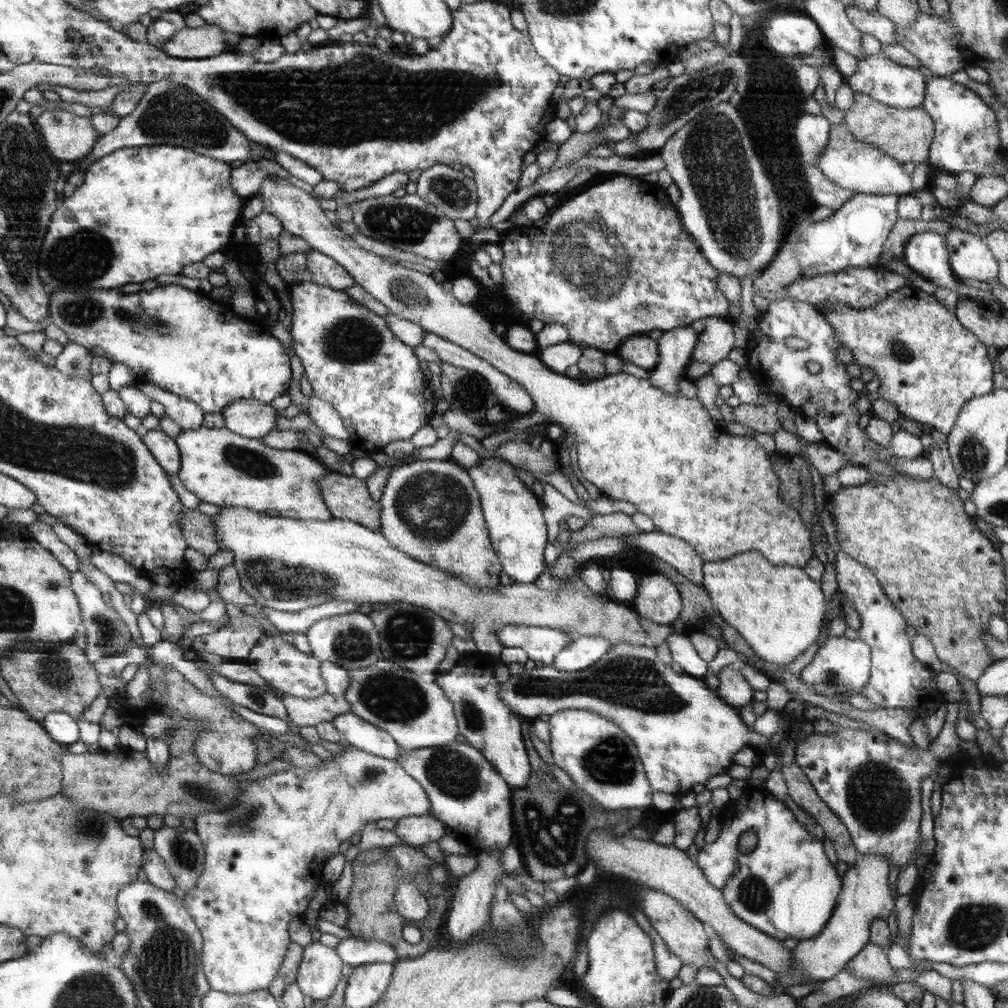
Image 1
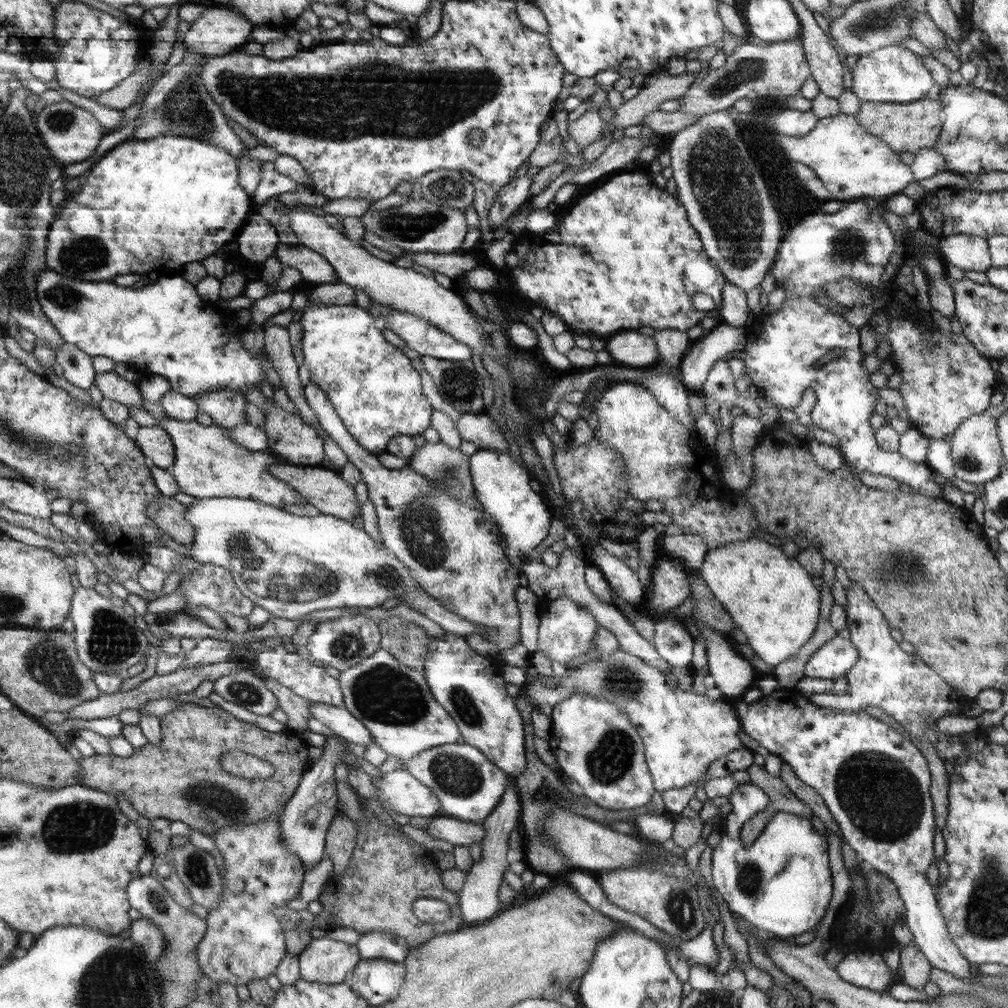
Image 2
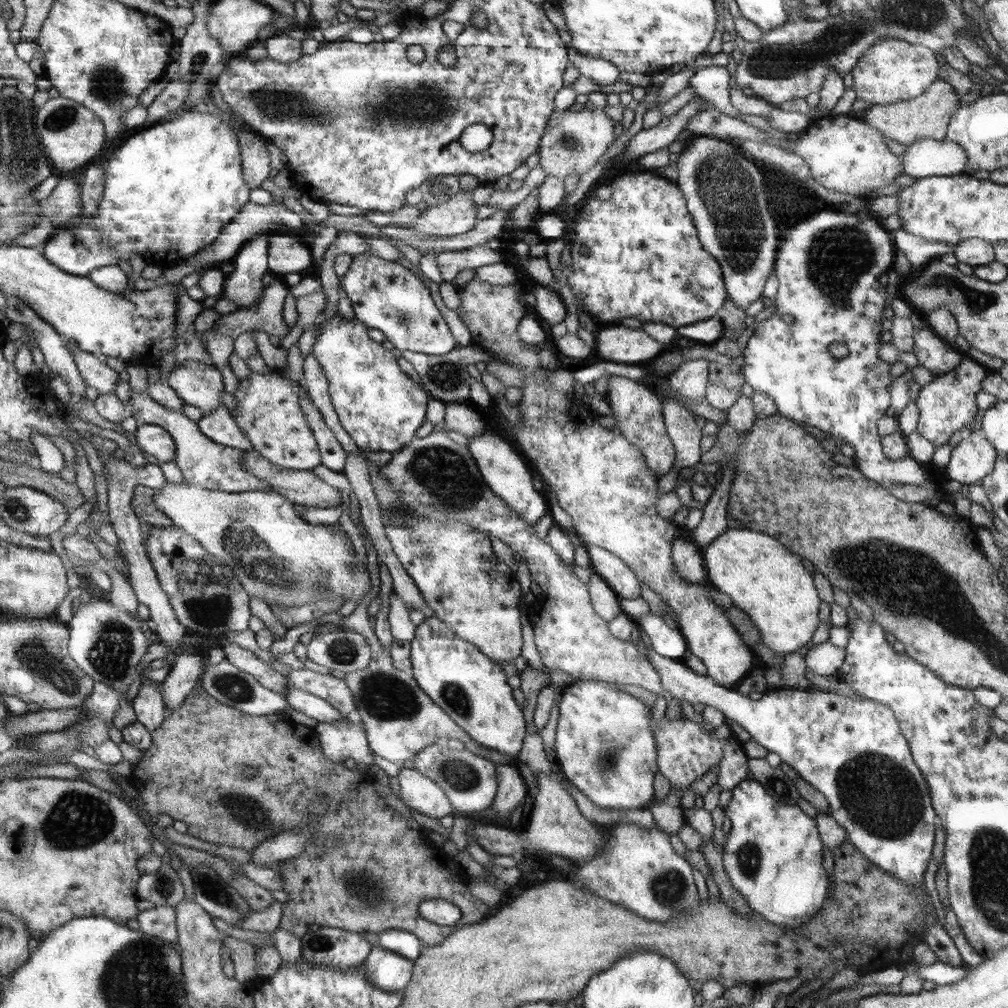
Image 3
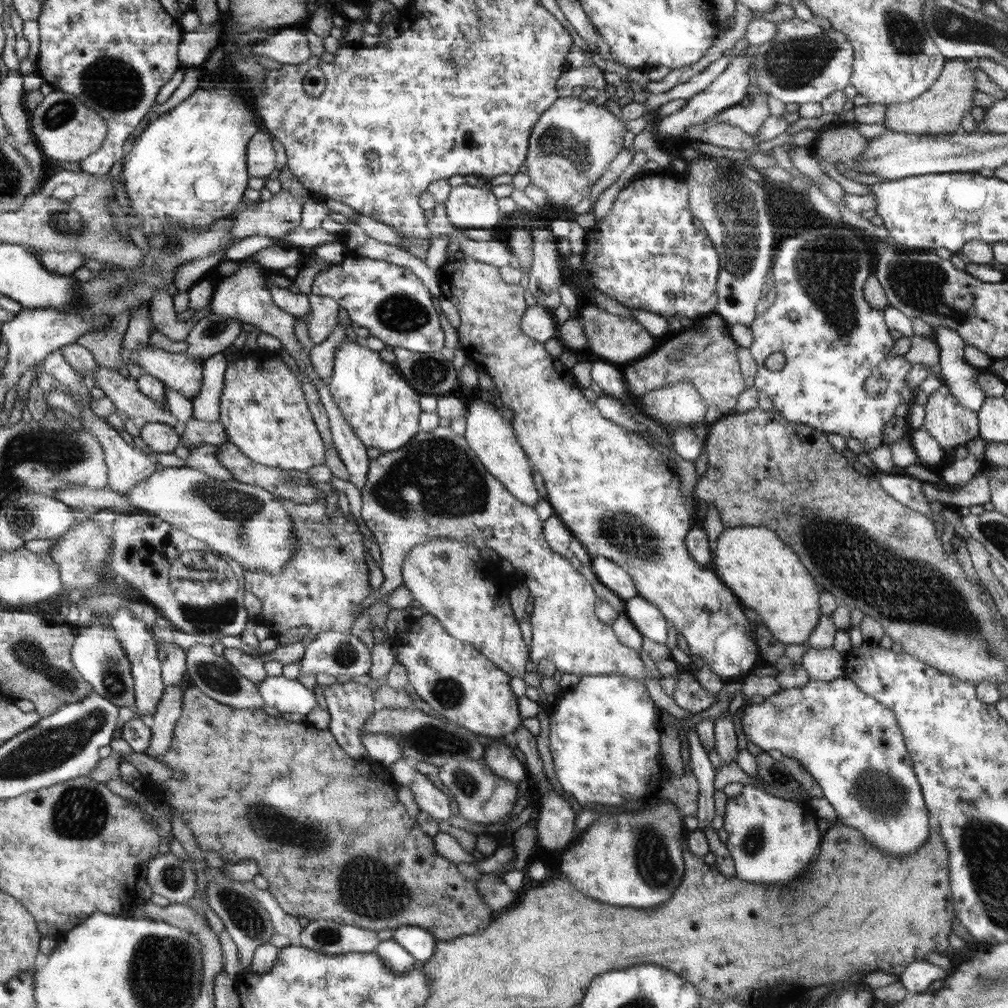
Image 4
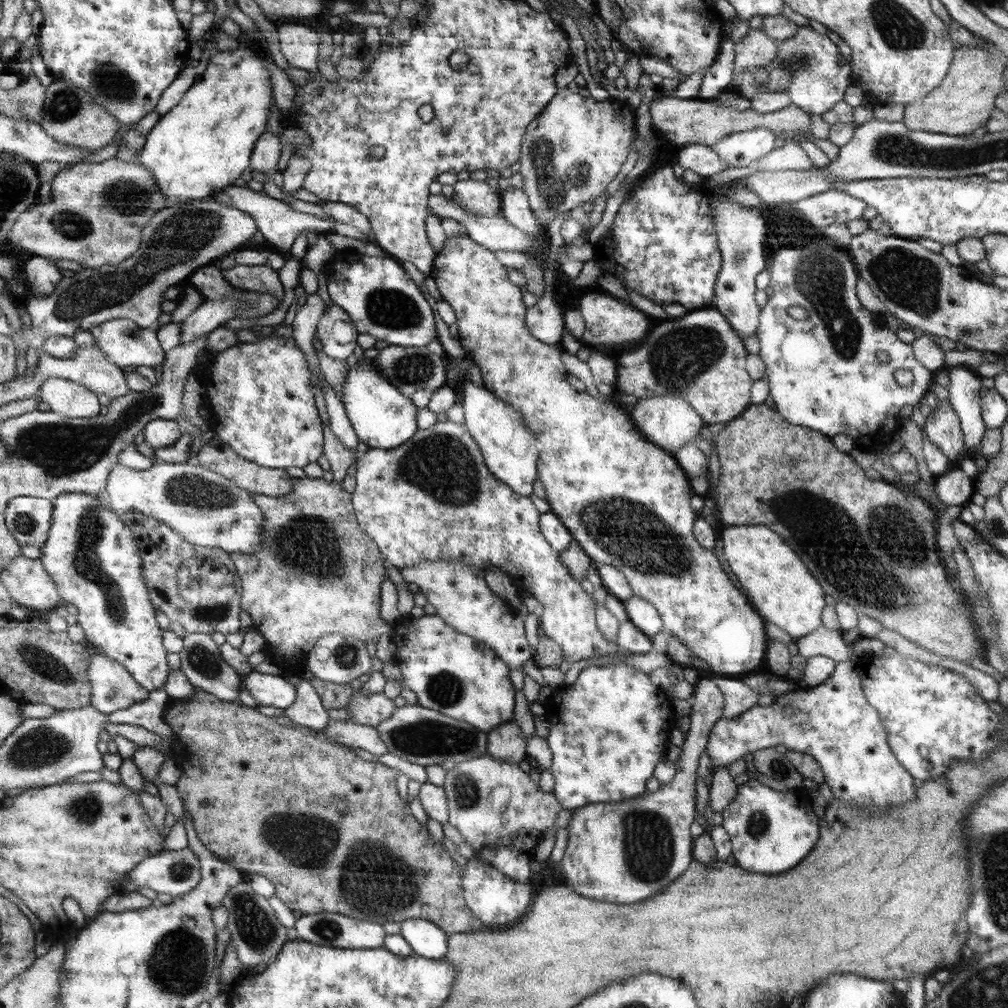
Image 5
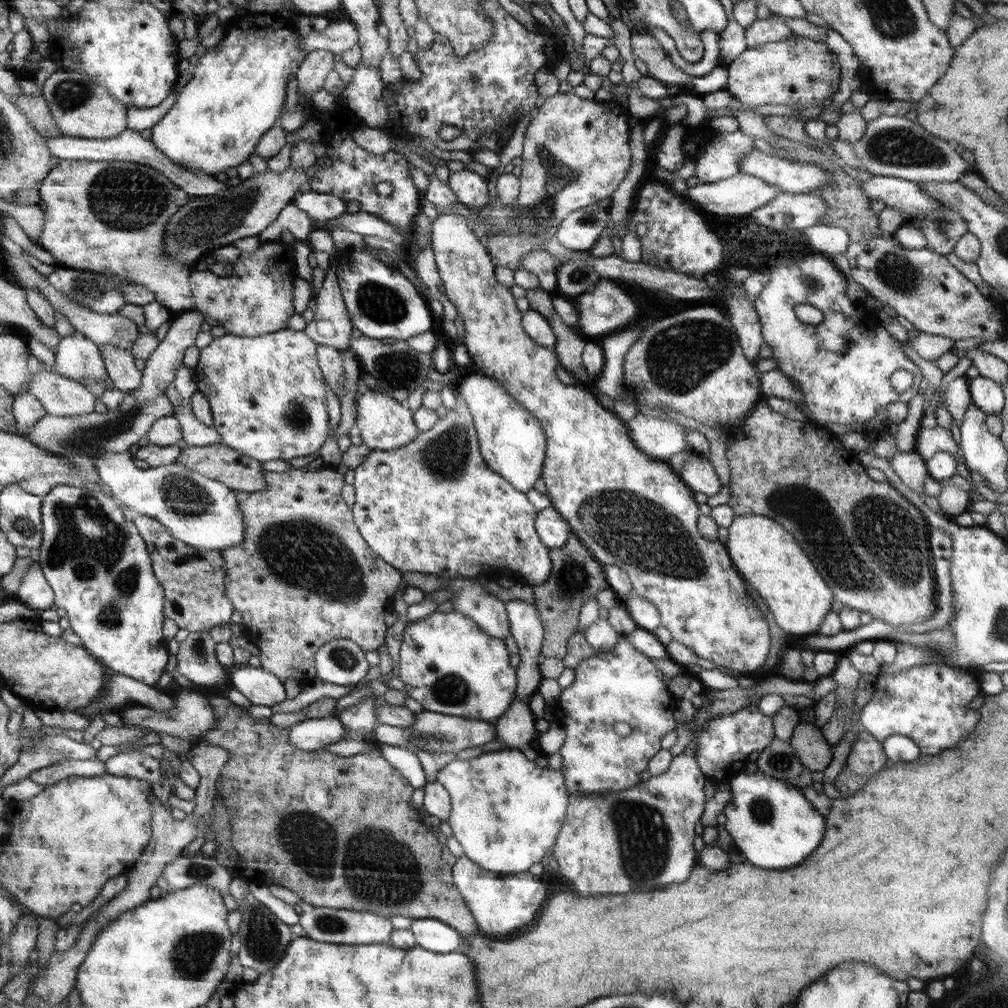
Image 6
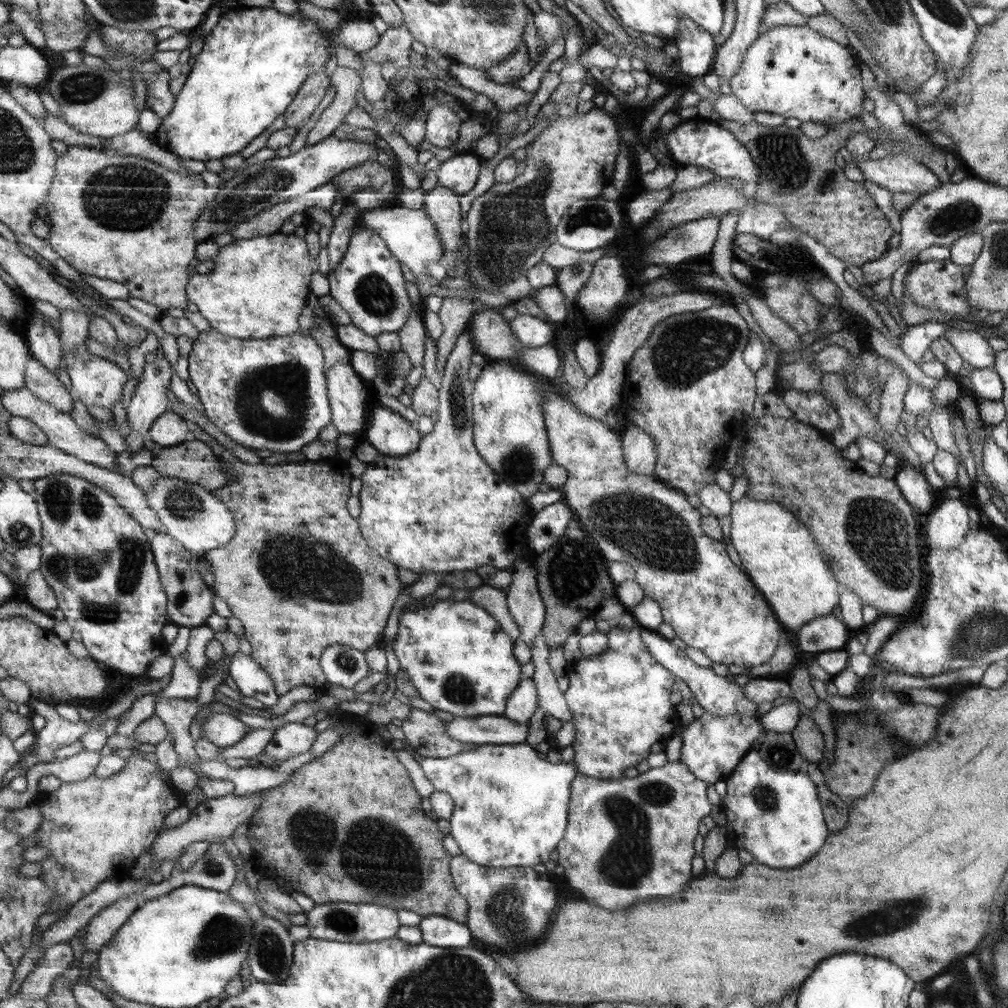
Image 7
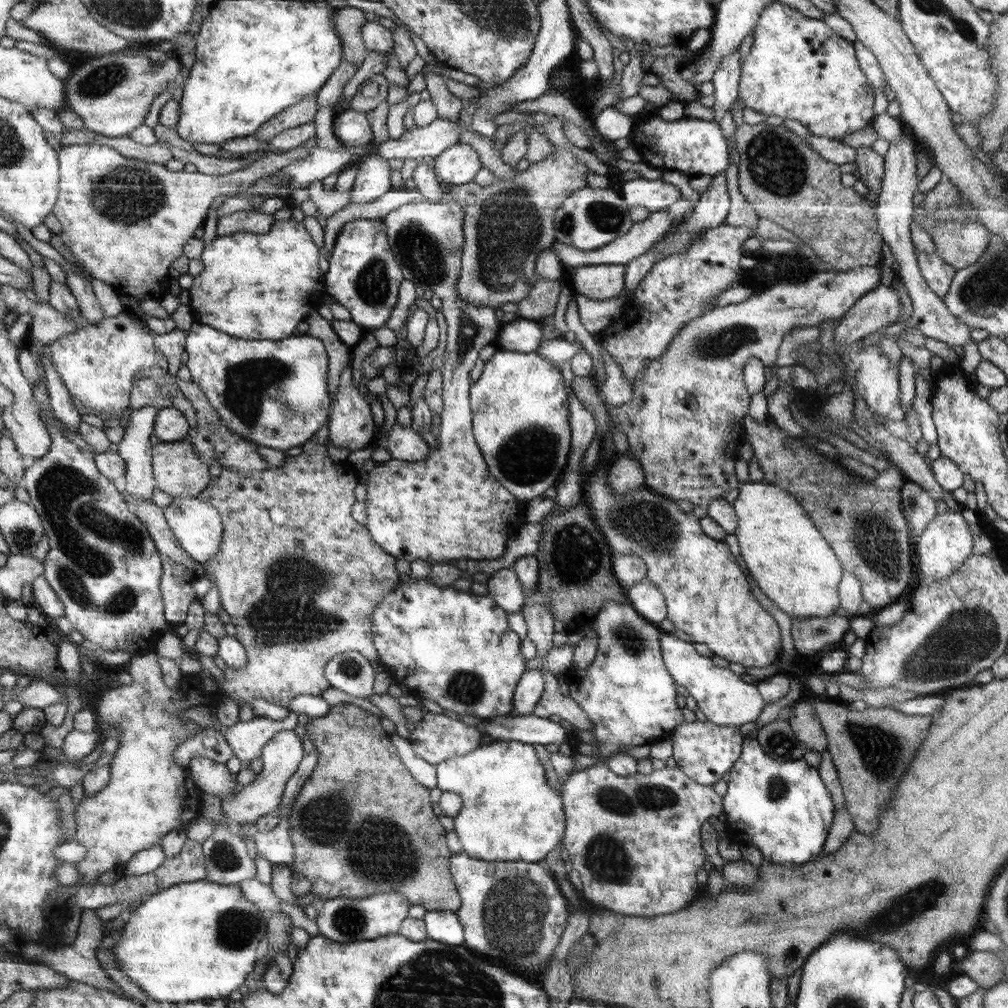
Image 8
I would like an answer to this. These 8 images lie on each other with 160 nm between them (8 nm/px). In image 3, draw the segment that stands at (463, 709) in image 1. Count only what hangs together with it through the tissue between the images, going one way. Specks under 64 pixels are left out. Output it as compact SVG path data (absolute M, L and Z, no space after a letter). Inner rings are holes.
M425 617L421 624L415 626L414 640L409 643L413 665L410 674L415 677L419 687L440 705L440 708L443 708L468 736L486 748L513 756L511 764L517 764L523 738L526 737L524 715L516 700L512 698L512 688L508 686L510 680L506 680L508 676L502 672L498 663L492 662L491 657L476 648L475 644L460 638L455 629L436 617Z

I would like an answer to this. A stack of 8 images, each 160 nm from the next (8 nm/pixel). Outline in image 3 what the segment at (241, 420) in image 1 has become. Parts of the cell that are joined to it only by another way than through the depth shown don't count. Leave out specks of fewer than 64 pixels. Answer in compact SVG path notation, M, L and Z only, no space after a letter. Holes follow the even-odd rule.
M197 360L180 363L165 376L168 386L171 386L184 402L197 406L200 410L211 410L211 412L222 405L220 393L225 391L222 380L222 375L216 367Z

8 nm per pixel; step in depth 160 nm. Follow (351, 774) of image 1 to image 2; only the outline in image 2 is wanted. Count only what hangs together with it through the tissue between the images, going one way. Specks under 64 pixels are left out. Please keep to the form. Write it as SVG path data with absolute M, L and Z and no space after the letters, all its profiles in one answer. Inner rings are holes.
M393 770L392 772L382 772L380 779L373 779L378 794L379 802L387 809L395 810L400 814L412 816L432 816L436 817L442 813L442 804L439 797L428 785L405 770ZM265 818L242 828L219 828L209 834L214 839L215 847L223 864L220 865L223 882L221 900L217 906L207 908L207 930L196 947L196 957L202 973L213 978L221 985L226 980L232 986L247 984L254 979L267 979L279 969L287 955L286 935L278 919L271 913L271 908L286 905L300 894L301 884L306 872L304 864L281 843L279 818Z

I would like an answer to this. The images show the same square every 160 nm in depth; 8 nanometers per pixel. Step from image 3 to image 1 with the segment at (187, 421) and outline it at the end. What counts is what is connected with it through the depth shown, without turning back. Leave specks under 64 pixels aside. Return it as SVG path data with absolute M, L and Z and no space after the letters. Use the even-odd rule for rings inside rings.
M202 425L196 430L180 430L175 436L176 445L182 454L182 467L175 475L182 485L198 496L201 502L222 508L250 508L254 512L270 512L282 518L326 522L332 520L331 510L320 493L320 478L331 470L314 456L302 450L279 450L264 445L257 438L246 438L230 432L226 427L208 428Z

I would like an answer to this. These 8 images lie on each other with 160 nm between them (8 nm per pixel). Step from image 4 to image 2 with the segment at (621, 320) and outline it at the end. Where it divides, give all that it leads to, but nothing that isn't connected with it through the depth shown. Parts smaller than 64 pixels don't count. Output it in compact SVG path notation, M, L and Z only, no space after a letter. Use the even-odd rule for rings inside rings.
M632 329L608 337L605 350L617 364L628 364L634 368L649 367L661 355L653 337Z

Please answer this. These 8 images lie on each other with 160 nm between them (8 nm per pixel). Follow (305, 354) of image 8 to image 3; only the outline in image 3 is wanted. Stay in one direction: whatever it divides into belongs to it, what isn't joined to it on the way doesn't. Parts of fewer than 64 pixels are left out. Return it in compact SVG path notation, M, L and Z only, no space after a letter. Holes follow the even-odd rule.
M273 371L271 374L250 373L245 379L240 380L233 398L237 400L232 414L235 423L249 440L252 449L260 453L264 459L268 459L278 467L298 471L313 471L321 464L317 440L302 412L299 396L293 384L282 374L278 371Z

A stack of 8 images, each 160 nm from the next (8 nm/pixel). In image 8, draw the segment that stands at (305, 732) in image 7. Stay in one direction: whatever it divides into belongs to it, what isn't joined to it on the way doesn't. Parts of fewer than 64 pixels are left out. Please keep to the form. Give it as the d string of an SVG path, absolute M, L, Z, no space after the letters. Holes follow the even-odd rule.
M294 730L278 732L262 749L263 767L254 781L247 786L241 787L235 793L235 796L229 798L229 800L222 800L221 813L224 818L228 819L229 822L238 822L243 825L244 823L254 823L263 815L277 813L287 782L298 770L304 757L302 740L300 740Z

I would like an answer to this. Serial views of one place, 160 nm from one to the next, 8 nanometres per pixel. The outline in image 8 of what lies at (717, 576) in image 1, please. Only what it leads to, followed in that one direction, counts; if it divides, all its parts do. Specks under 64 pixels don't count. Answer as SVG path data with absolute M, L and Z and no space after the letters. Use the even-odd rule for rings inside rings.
M764 480L758 483L745 483L739 489L740 494L734 502L734 511L738 518L735 535L739 542L741 556L746 562L750 574L758 587L764 591L780 610L790 617L827 617L834 614L840 606L838 582L842 574L842 566L832 544L823 536L815 522L804 512L803 506L796 497L786 490Z

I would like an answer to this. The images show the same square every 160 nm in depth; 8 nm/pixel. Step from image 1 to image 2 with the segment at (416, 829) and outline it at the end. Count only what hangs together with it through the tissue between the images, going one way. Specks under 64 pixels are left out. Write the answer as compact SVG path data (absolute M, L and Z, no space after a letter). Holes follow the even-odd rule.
M442 813L434 817L424 830L434 838L467 847L471 844L481 844L487 836L483 825L448 817Z

